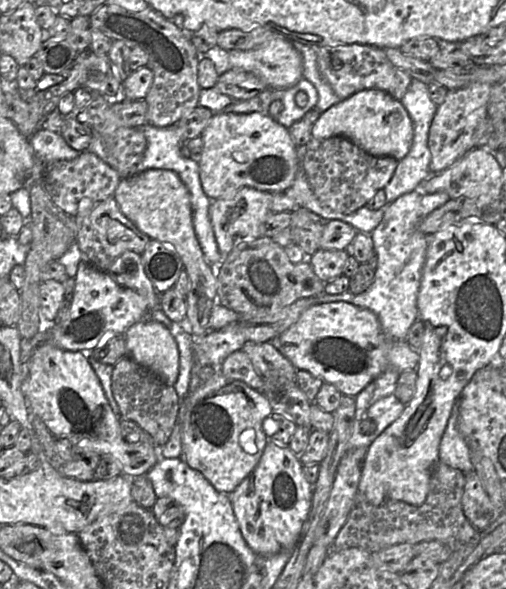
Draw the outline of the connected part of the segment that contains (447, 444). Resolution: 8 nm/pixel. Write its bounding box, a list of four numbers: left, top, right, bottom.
[439,402,474,473]

